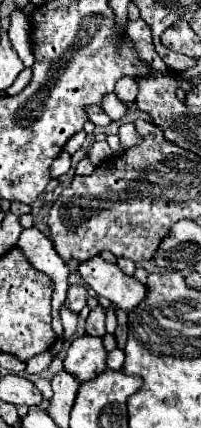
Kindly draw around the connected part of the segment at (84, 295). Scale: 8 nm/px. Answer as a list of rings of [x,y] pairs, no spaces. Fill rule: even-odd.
[[[70,285],[68,287],[68,297],[66,297],[66,307],[74,313],[80,313],[83,307],[87,305],[86,299],[88,299],[88,291],[84,285]]]

